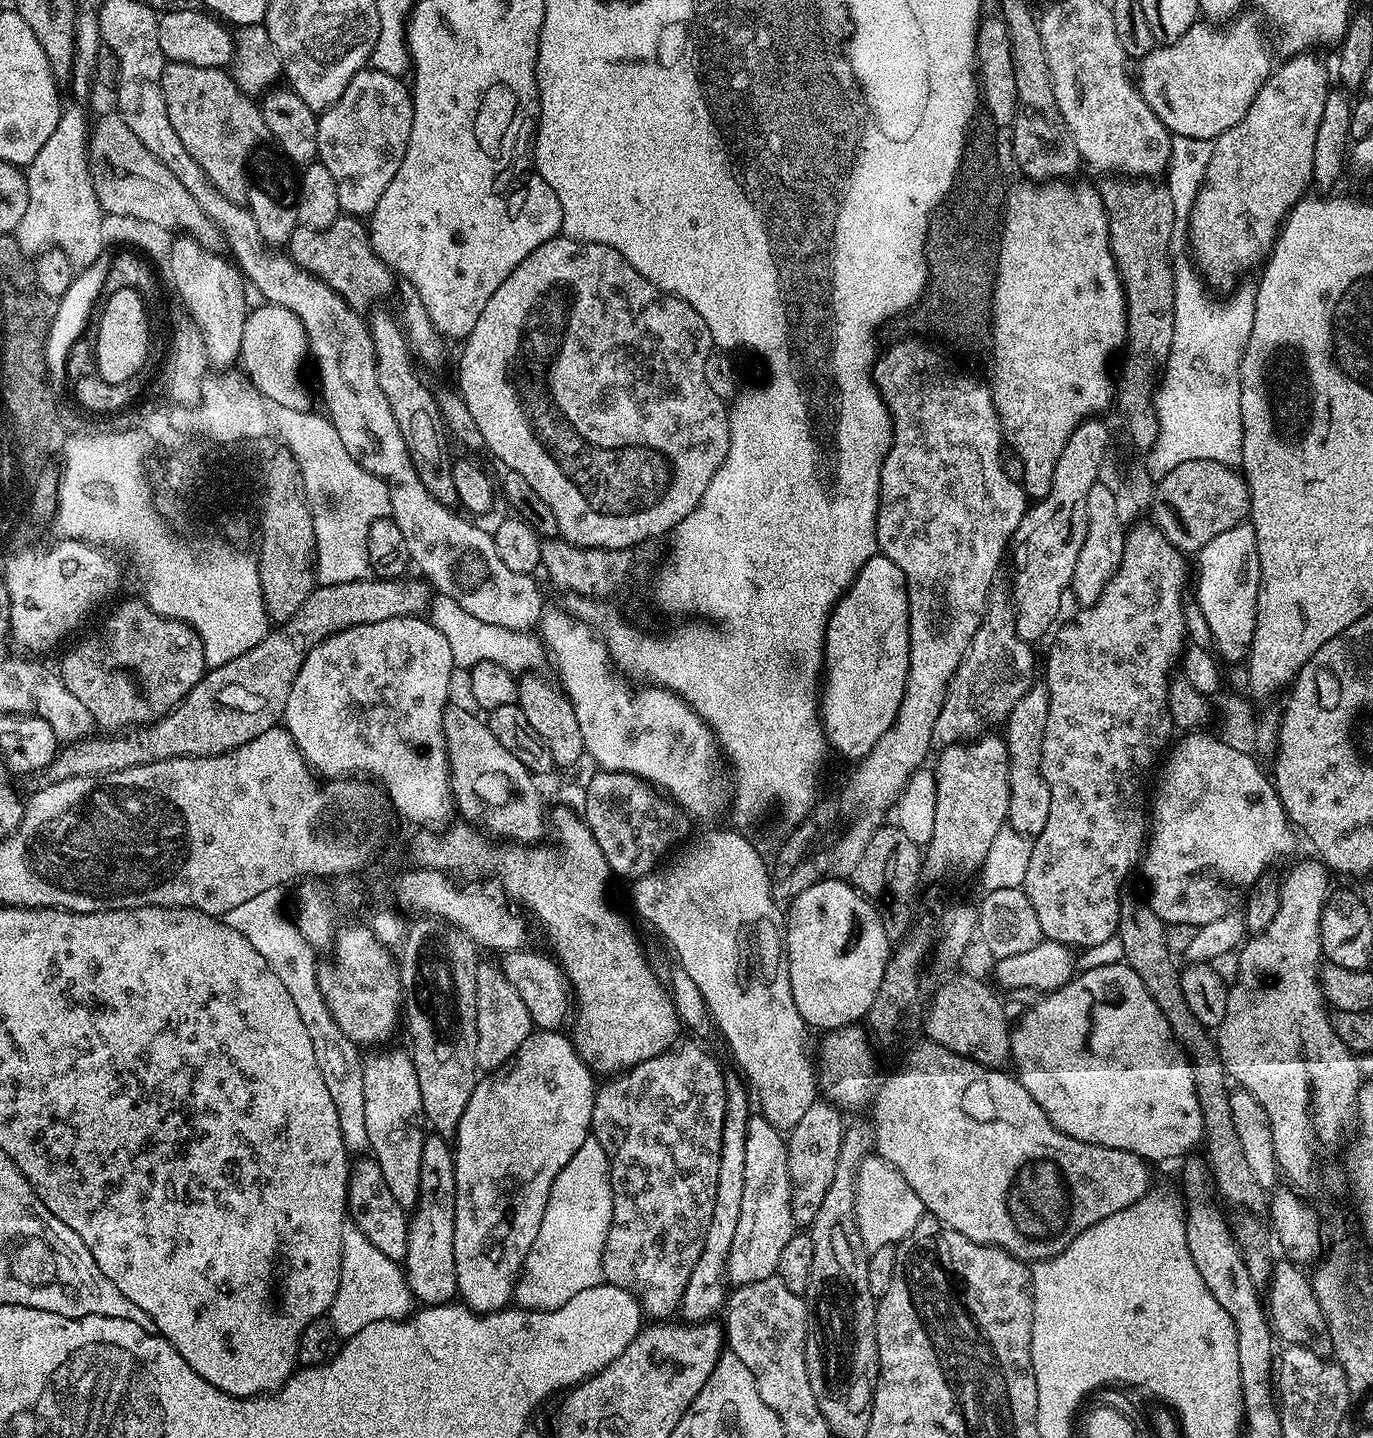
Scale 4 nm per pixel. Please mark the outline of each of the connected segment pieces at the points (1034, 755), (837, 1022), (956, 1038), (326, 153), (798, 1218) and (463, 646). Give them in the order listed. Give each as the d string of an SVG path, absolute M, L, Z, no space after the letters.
M1036 682L1029 687L1027 694L1010 710L1002 728L1004 743L1008 746L1008 803L1007 823L1015 832L1029 838L1036 837L1045 829L1050 812L1050 790L1042 778L1042 738L1046 730L1048 713L1048 690L1043 683Z
M821 878L808 889L793 895L788 912L786 908L786 959L794 1006L798 1014L802 1014L805 1024L819 1030L846 1028L863 1021L878 994L878 986L882 986L890 959L890 941L884 922L872 903L851 883L843 884L840 881L843 879L832 879L836 880Z
M972 976L952 979L945 979L931 993L932 1005L924 1016L924 1032L928 1035L925 1037L933 1044L940 1044L943 1048L965 1056L967 1060L973 1060L987 1068L1003 1069L1004 1063L1009 1063L1012 1054L1012 1038L1008 1016L1004 1013L999 998L982 981L975 980Z
M371 66L356 72L354 78L350 78L346 90L342 90L342 98L319 113L316 122L316 154L319 163L324 164L334 177L334 186L338 186L341 213L357 218L371 217L372 211L378 206L378 198L386 194L386 186L390 186L394 174L398 174L398 166L402 166L406 142L410 142L411 125L412 94L409 85L401 77L391 76Z
M818 1098L806 1110L806 1114L798 1117L787 1133L788 1169L792 1183L792 1222L793 1225L811 1226L814 1218L818 1218L818 1210L822 1207L822 1198L826 1198L826 1190L830 1190L830 1182L834 1182L834 1170L838 1170L838 1150L842 1146L842 1138L846 1127L841 1109L827 1099Z
M461 615L460 620L439 620L435 621L435 626L450 642L452 651L452 663L457 669L471 670L475 664L482 662L498 662L506 670L514 674L524 674L529 670L536 670L540 663L545 663L546 653L539 639L522 632L512 632L509 628L487 624L481 620L475 620L473 616Z

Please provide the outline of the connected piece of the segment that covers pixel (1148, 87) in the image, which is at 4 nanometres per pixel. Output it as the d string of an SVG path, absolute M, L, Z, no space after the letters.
M1237 15L1223 26L1197 22L1178 38L1178 42L1162 44L1139 61L1138 87L1146 106L1168 128L1173 136L1215 141L1230 126L1234 126L1250 110L1258 90L1274 71L1272 56L1268 53L1268 40L1260 33L1260 24L1252 16Z

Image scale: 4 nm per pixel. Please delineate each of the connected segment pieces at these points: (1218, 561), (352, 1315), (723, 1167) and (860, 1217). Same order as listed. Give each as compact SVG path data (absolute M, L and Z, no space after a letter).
M1240 523L1233 529L1218 534L1198 552L1198 558L1200 565L1197 568L1195 565L1194 568L1195 603L1199 604L1206 618L1215 651L1221 657L1226 656L1230 660L1229 663L1239 663L1247 657L1252 646L1260 589L1258 542L1251 523Z
M355 1226L347 1229L342 1250L344 1265L340 1267L338 1294L334 1294L334 1302L326 1313L337 1337L358 1334L358 1330L370 1326L370 1322L405 1319L414 1305L414 1297L404 1277L403 1267L397 1261L386 1258L386 1254L375 1248Z
M731 1070L725 1071L724 1085L726 1086L726 1118L722 1118L722 1154L720 1155L720 1165L718 1166L718 1190L714 1190L714 1214L710 1214L710 1226L706 1230L706 1242L702 1246L702 1254L698 1258L698 1263L694 1266L694 1271L690 1273L690 1282L686 1282L686 1290L682 1294L682 1302L678 1309L678 1316L681 1321L689 1324L699 1324L703 1321L713 1319L717 1315L716 1311L723 1309L726 1304L726 1273L728 1270L728 1259L730 1258L730 1244L734 1242L734 1233L738 1226L738 1217L742 1215L742 1194L746 1187L746 1126L748 1125L748 1117L750 1115L750 1109L748 1109L748 1096L750 1100L750 1090L742 1079L739 1071Z
M879 1158L861 1162L856 1177L856 1221L862 1242L869 1252L882 1250L882 1246L899 1244L912 1233L925 1214L922 1198L910 1190L910 1182L902 1178L893 1164Z

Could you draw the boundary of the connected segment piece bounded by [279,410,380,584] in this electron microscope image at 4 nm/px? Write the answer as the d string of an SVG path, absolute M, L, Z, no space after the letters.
M315 410L284 412L279 435L300 463L314 522L317 581L338 584L369 579L368 528L371 525L368 520L374 523L372 516L376 518L376 512L380 512L380 504L372 500L376 488L368 484L368 476L360 476L362 466L350 458L350 450L342 446L342 438L338 438L338 430L334 430L327 415L320 413L319 416Z

